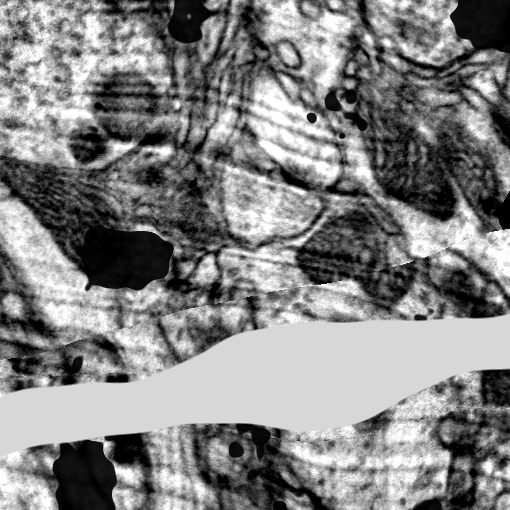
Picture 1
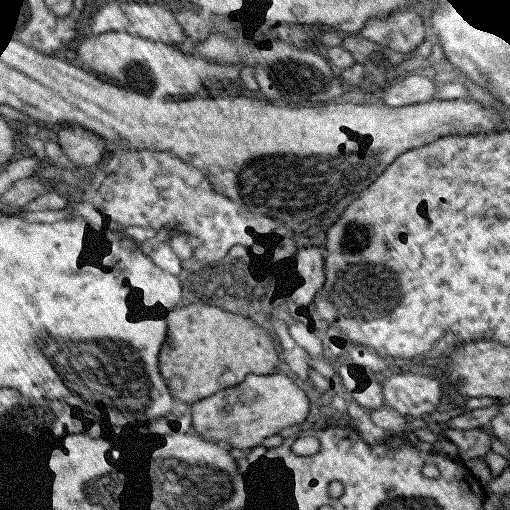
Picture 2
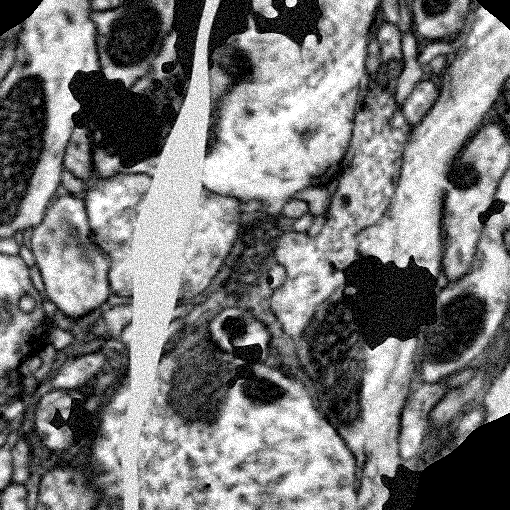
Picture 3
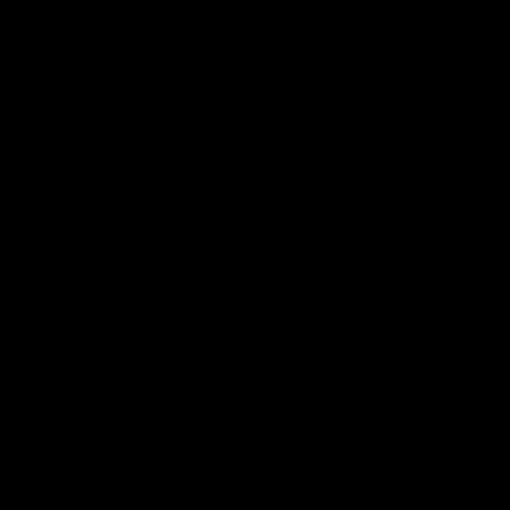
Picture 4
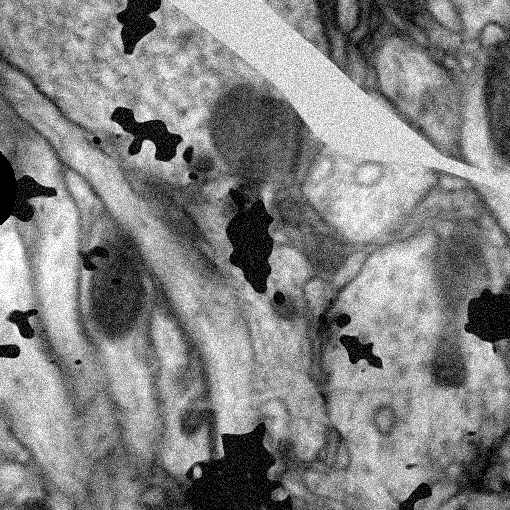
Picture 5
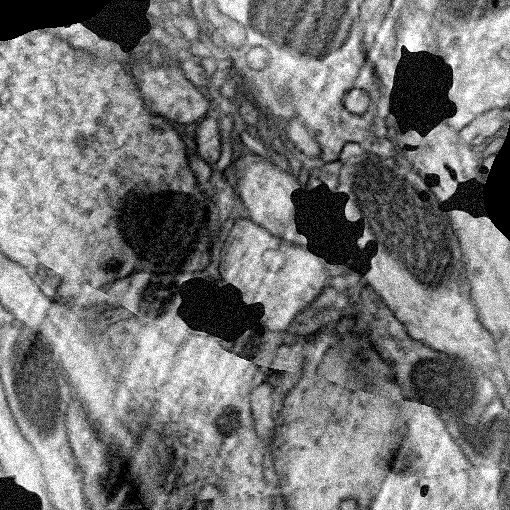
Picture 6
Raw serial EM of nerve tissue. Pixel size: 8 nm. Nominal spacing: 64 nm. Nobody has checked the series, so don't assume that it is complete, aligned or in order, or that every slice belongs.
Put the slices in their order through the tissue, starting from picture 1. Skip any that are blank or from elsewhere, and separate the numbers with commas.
1, 2, 3, 5, 6

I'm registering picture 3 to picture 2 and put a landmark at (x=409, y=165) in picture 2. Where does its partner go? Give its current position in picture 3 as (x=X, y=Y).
(x=338, y=466)

